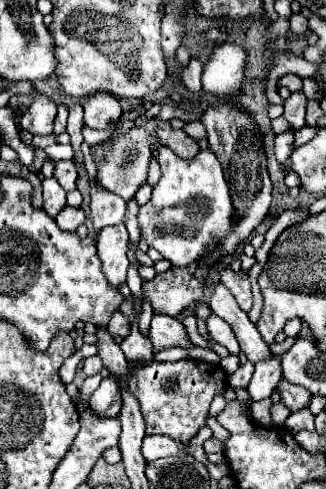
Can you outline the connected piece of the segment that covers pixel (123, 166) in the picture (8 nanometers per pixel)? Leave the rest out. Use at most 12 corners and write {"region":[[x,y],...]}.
{"region":[[143,127],[121,135],[111,149],[91,149],[97,179],[123,199],[135,197],[151,135]]}

